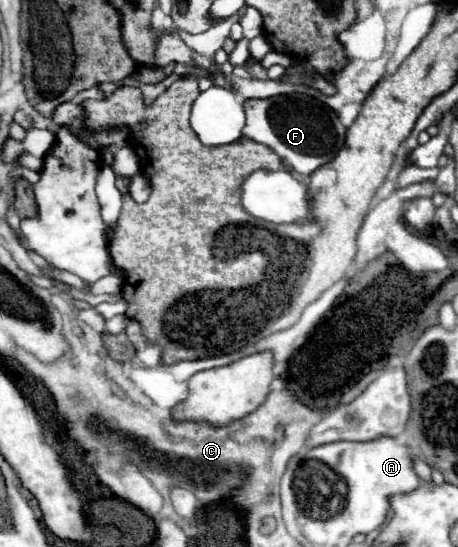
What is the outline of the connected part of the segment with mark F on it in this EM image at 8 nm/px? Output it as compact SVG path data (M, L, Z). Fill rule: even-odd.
M296 93L246 101L246 127L242 135L270 147L282 159L284 169L292 177L306 181L320 165L332 161L332 157L340 151L344 145L346 127L334 111L298 111L298 97L300 95Z

